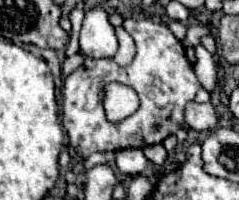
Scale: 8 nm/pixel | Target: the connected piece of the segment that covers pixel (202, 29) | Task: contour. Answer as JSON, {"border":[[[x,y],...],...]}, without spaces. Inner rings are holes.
{"border":[[[200,24],[200,26],[188,26],[188,32],[186,32],[186,36],[184,36],[184,44],[188,46],[188,48],[196,48],[198,44],[200,44],[200,40],[204,38],[204,36],[208,36],[208,34],[212,34],[212,28],[206,24]]]}

